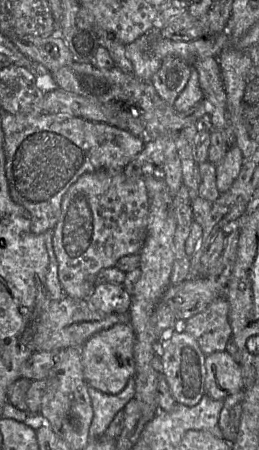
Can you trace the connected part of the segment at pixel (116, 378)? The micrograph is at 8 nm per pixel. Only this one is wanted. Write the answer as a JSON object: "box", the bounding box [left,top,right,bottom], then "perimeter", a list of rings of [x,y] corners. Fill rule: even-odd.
{"box":[81,323,135,394],"perimeter":[[[117,323],[91,336],[81,347],[84,378],[90,387],[106,394],[117,394],[135,375],[135,335],[129,323]]]}

